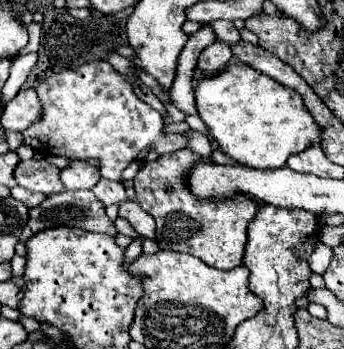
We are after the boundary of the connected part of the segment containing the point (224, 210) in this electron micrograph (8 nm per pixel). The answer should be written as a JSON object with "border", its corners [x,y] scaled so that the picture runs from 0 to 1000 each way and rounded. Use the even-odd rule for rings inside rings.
{"border":[[[552,424],[471,441],[448,464],[424,464],[390,510],[395,573],[453,630],[453,693],[471,716],[541,722],[576,734],[605,762],[669,774],[703,756],[709,699],[721,688],[715,653],[744,613],[744,579],[709,556],[674,567],[581,567],[547,533],[552,487],[581,470],[622,470],[616,453],[587,453]]]}

